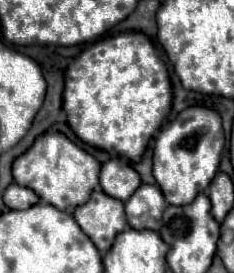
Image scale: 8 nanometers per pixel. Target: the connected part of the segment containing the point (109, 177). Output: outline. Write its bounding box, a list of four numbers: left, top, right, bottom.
[101,160,141,202]

